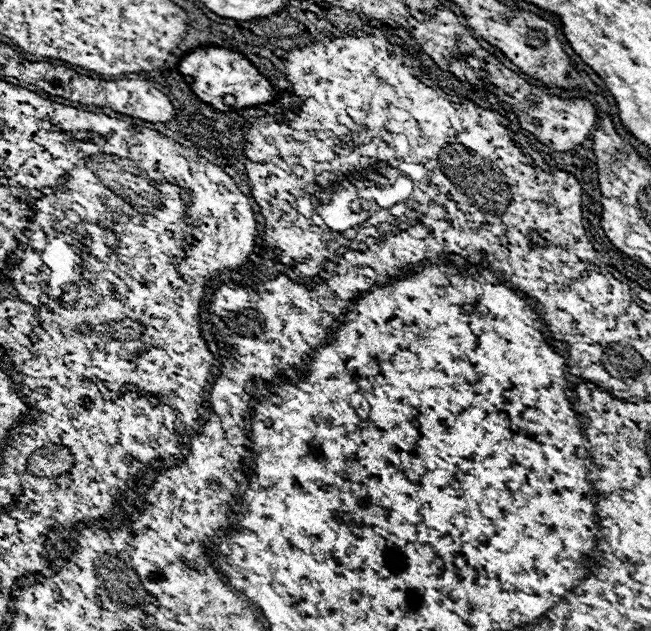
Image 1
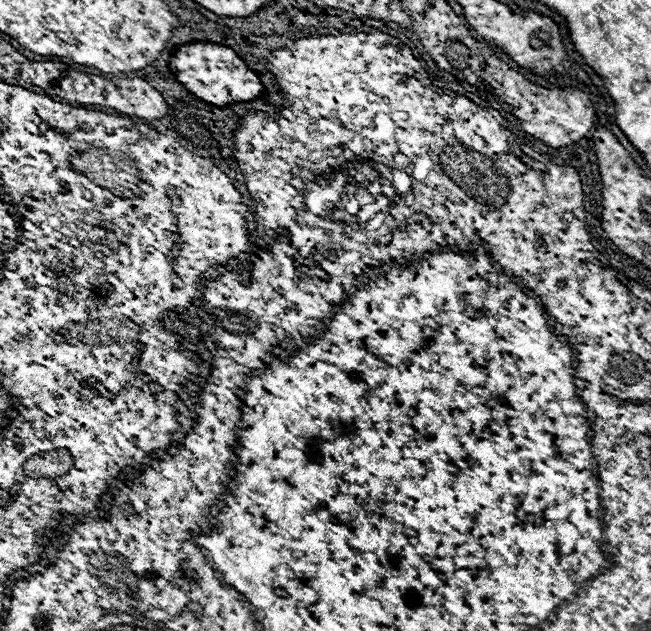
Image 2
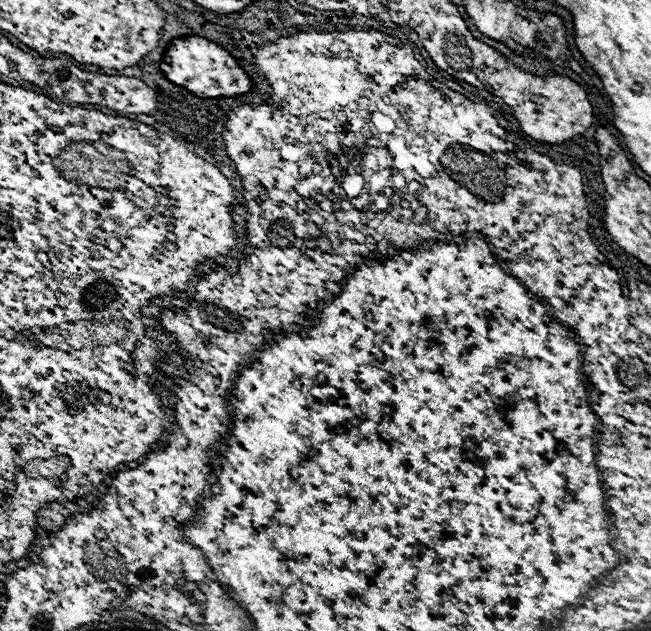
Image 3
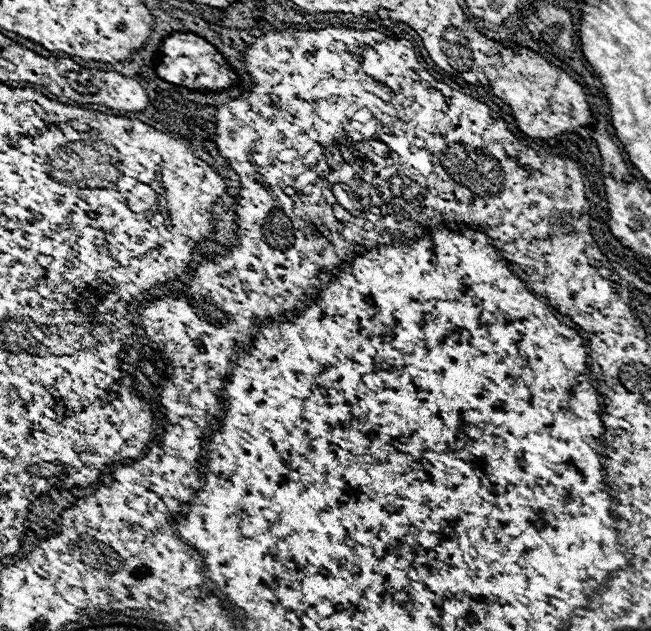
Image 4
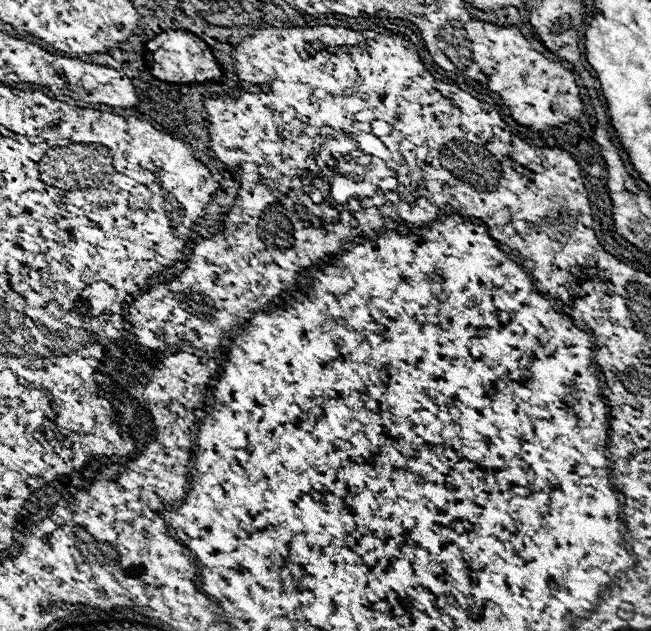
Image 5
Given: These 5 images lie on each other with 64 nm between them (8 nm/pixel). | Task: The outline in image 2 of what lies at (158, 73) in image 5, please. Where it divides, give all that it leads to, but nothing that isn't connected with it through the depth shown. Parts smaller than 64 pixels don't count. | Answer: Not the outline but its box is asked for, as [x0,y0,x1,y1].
[168,40,264,108]

